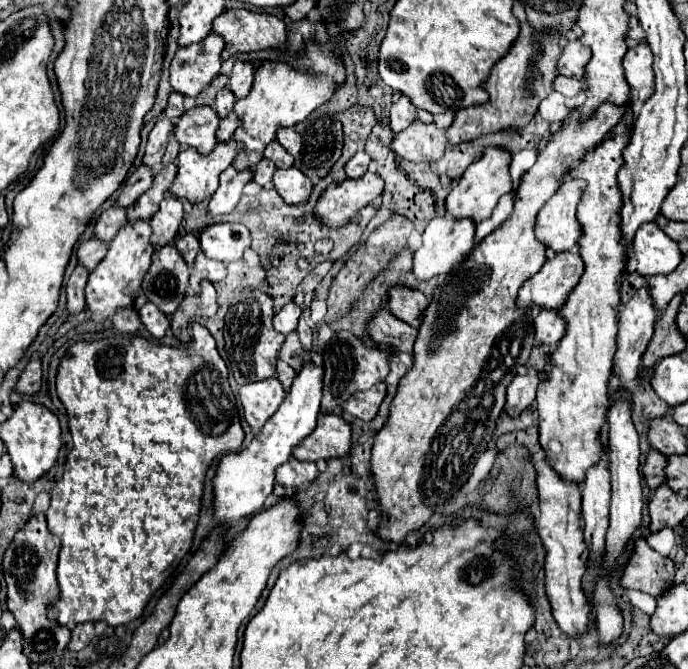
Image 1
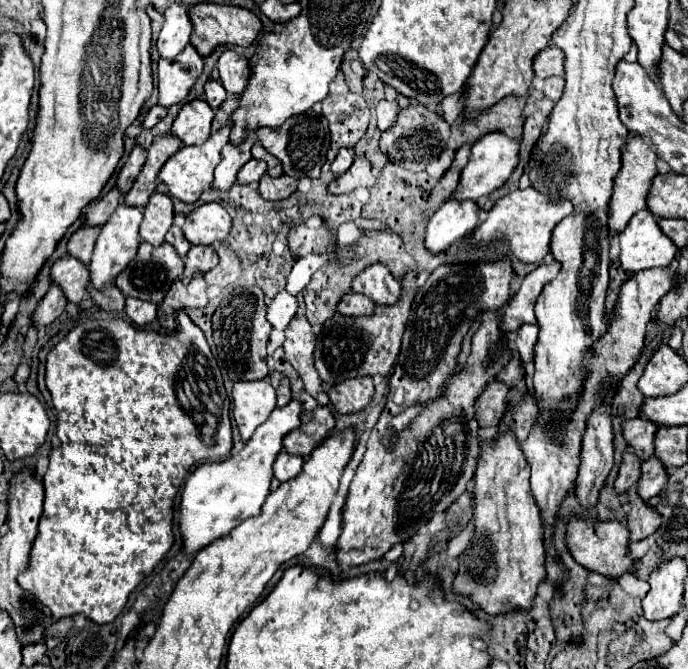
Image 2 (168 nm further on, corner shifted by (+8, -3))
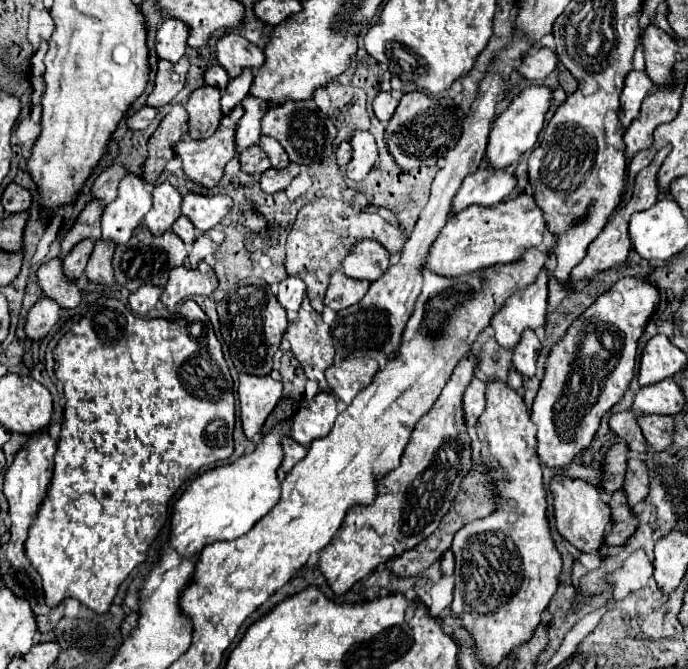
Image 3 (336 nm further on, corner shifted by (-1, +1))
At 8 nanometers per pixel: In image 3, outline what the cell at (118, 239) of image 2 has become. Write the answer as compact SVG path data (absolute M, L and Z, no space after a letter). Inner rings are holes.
M128 174L120 182L118 198L104 208L102 240L110 240L114 246L126 244L150 208L152 194L148 192L146 182L136 174Z

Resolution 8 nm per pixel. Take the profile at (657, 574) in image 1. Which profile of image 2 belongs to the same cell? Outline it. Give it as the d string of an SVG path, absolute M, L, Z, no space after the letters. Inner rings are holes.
M571 516L567 520L565 544L583 568L599 572L607 578L619 578L625 572L633 572L633 560L627 558L627 544L629 544L629 530L617 520L587 520L579 516Z

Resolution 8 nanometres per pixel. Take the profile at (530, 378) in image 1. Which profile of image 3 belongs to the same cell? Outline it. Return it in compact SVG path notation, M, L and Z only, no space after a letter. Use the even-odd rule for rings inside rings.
M474 378L464 392L464 412L466 412L468 428L474 428L478 424L478 418L486 408L486 390L488 390L488 382Z

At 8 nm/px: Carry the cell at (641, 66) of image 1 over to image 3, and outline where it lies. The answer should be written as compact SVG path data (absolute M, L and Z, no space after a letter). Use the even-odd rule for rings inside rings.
M630 70L626 80L624 80L624 88L622 88L622 96L620 96L620 122L628 128L628 124L632 124L632 120L636 116L640 116L640 108L644 98L648 96L648 92L652 90L654 82L648 78L648 74L642 70Z

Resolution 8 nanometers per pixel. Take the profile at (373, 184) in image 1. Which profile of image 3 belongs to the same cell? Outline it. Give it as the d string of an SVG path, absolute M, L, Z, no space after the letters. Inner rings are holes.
M356 132L350 140L350 144L354 148L354 154L348 164L346 176L352 182L362 182L368 176L368 172L372 170L374 162L378 160L378 148L376 148L376 142L370 132Z

